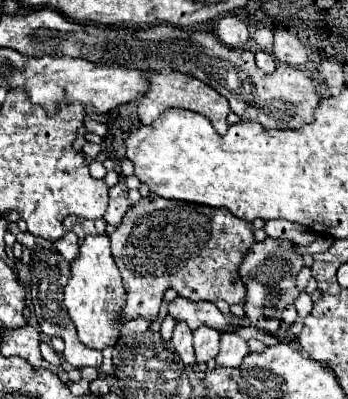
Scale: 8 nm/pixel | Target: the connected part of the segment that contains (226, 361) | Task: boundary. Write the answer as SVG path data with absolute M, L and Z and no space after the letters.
M225 332L225 334L221 334L221 352L217 354L217 364L237 368L249 352L251 350L247 346L247 340L243 340L237 334Z

